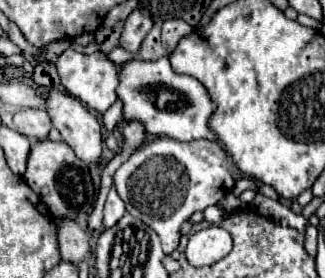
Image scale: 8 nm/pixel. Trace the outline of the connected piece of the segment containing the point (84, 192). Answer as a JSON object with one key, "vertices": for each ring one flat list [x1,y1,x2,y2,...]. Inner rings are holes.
{"vertices":[[35,140,31,146,31,154,27,160,27,172,23,178,31,186,33,192,39,192,43,204,49,208,53,216,65,216,65,218,77,220,81,226,87,222,87,216,95,204,93,182,91,182,87,164,75,156,75,152,71,150,71,146,67,146,67,142]]}

